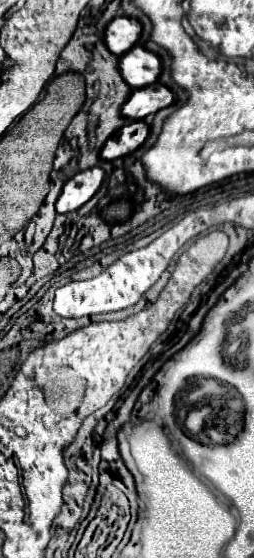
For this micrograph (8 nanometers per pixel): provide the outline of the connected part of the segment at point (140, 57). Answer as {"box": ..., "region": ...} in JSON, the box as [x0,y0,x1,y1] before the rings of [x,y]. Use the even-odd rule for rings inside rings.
{"box":[119,45,161,87],"region":[[[135,45],[133,49],[129,49],[121,61],[119,61],[119,69],[123,79],[131,85],[131,87],[145,87],[151,85],[159,79],[161,75],[161,57],[155,55],[153,51]]]}

